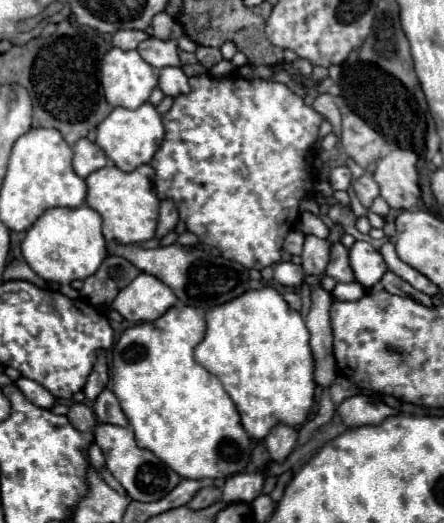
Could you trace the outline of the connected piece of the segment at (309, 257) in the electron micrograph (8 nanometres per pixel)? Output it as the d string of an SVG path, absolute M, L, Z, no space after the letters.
M306 236L302 252L302 268L306 276L322 276L326 272L326 262L330 262L330 242L316 236Z

